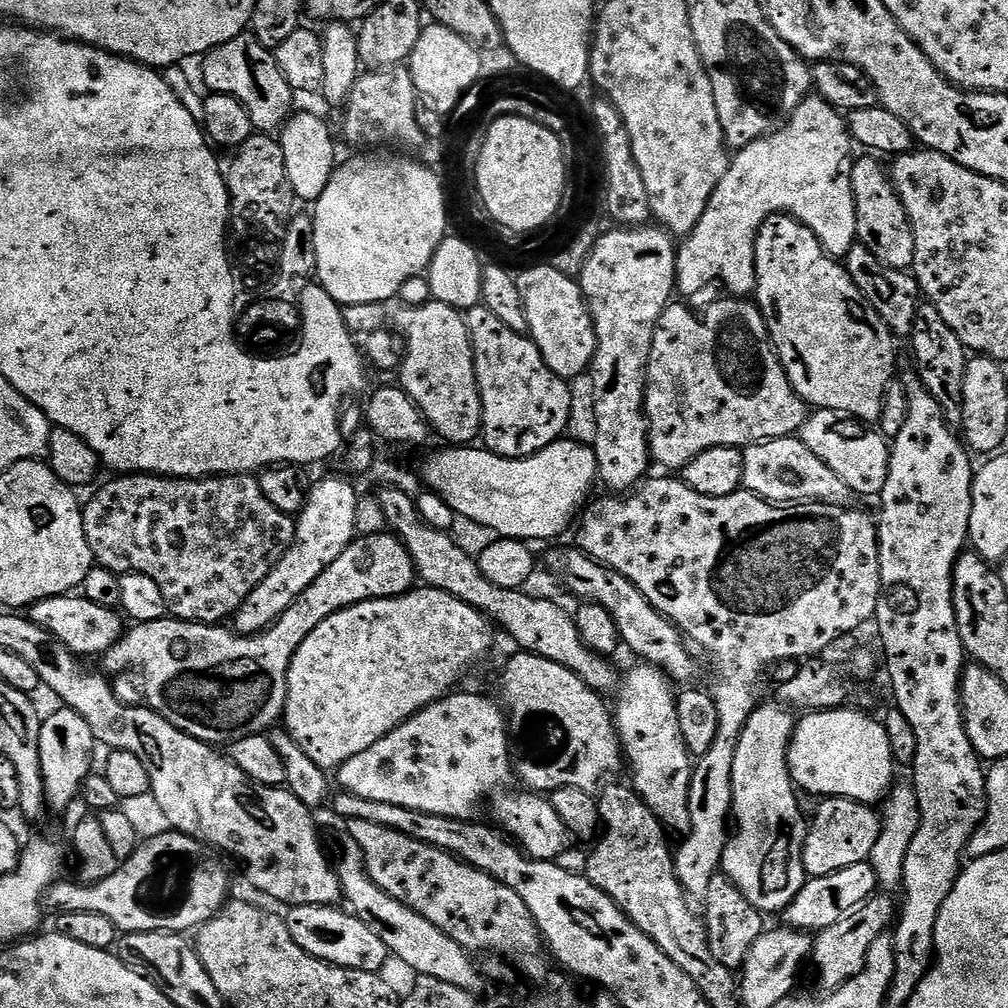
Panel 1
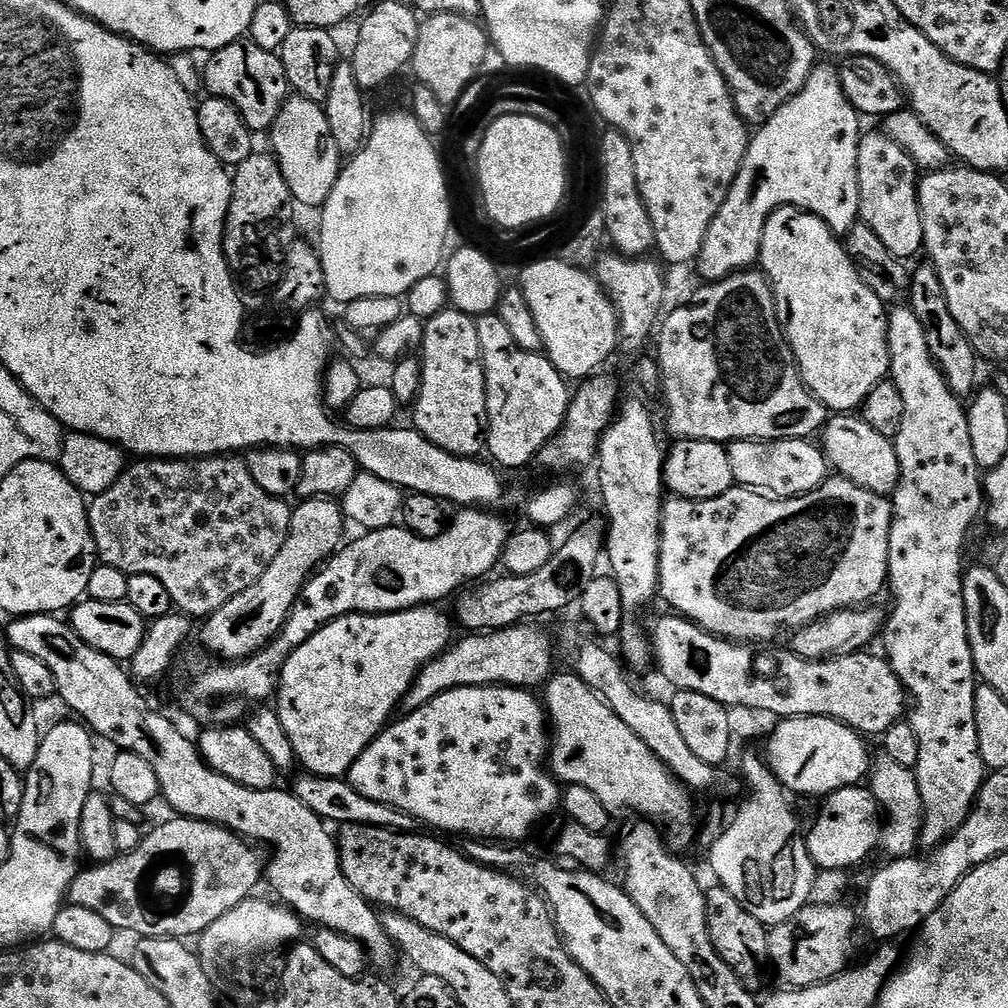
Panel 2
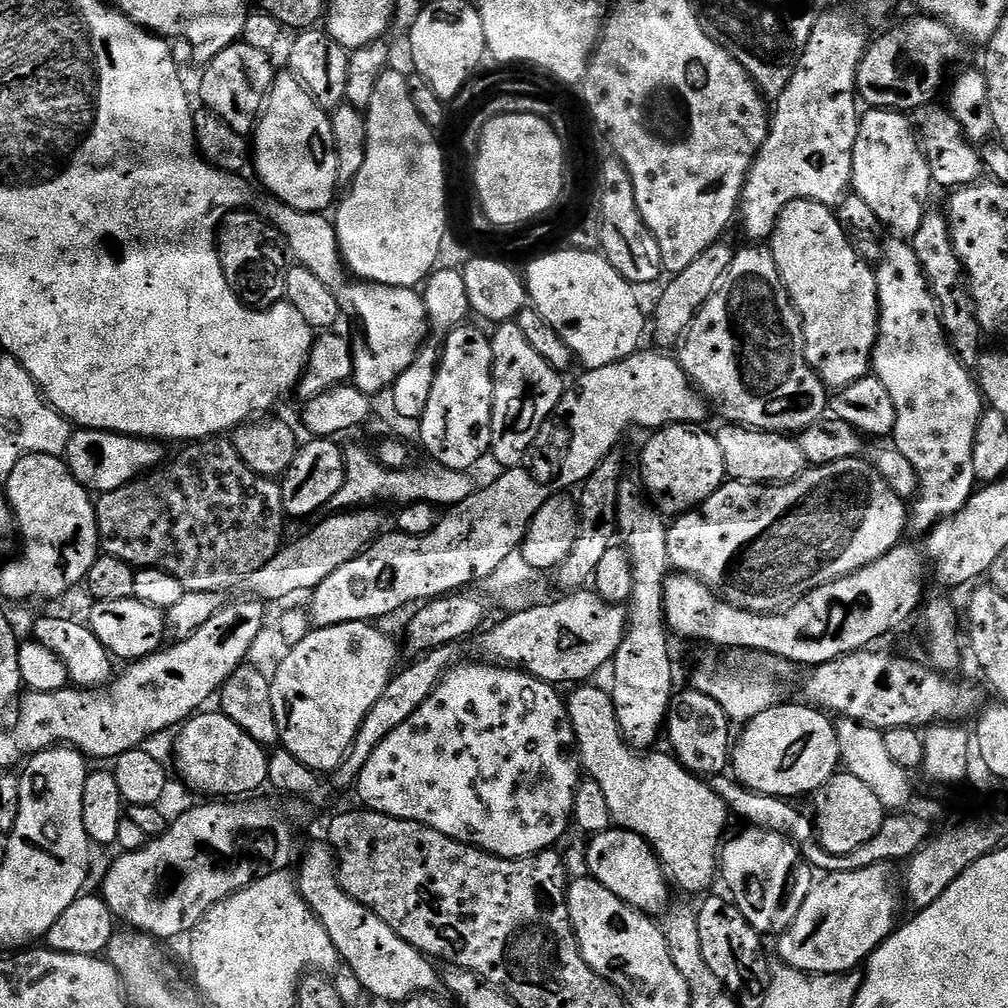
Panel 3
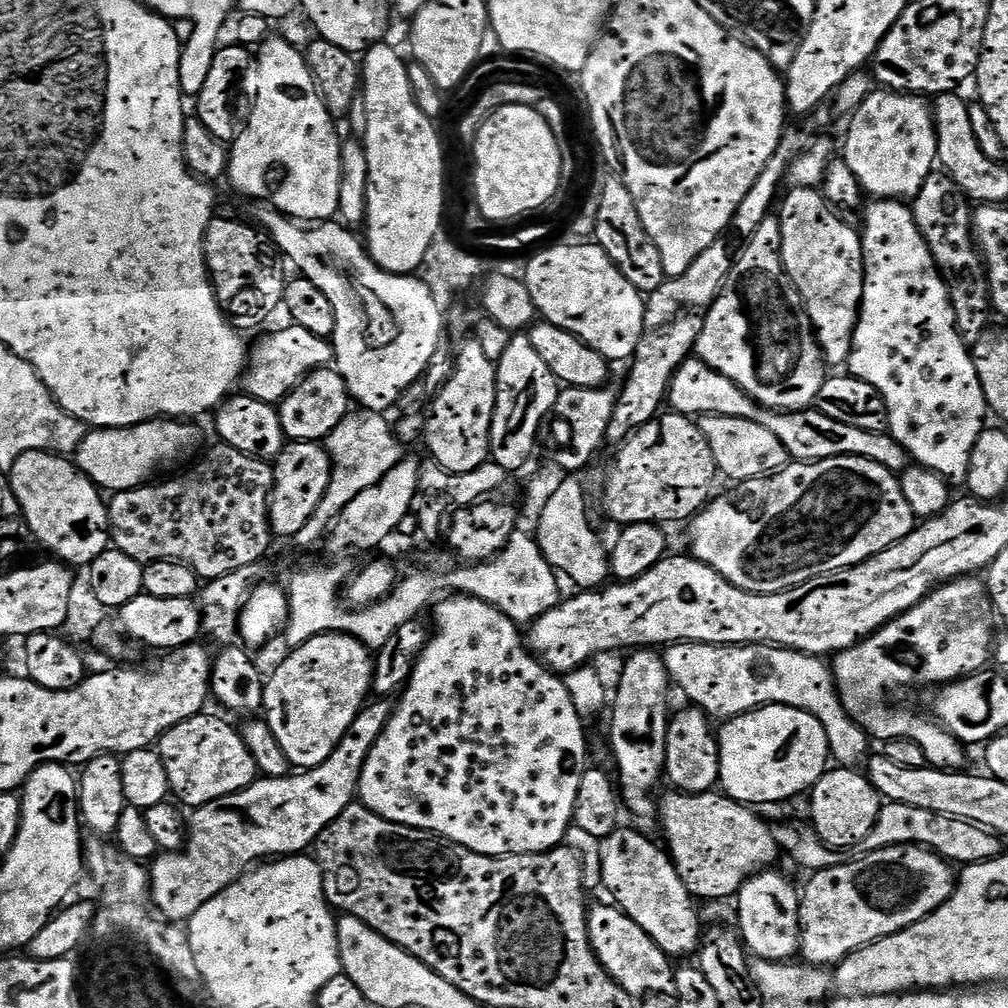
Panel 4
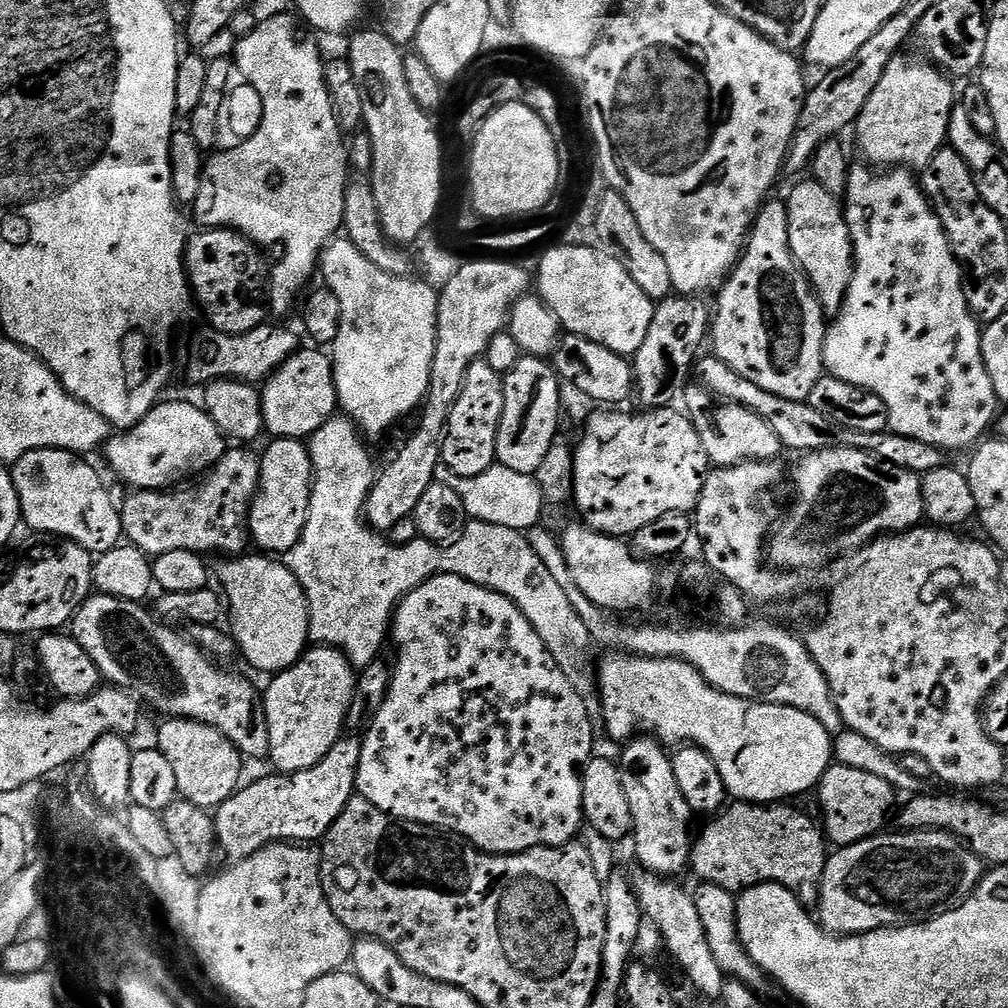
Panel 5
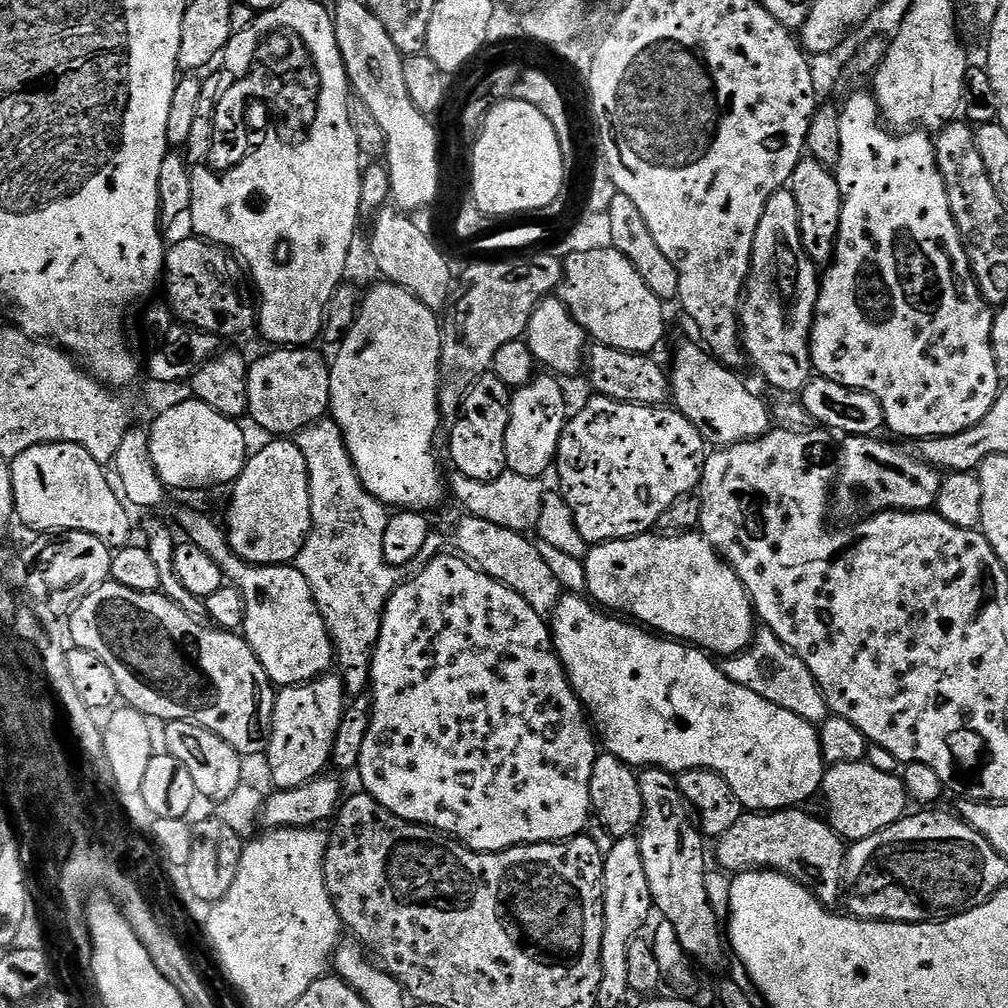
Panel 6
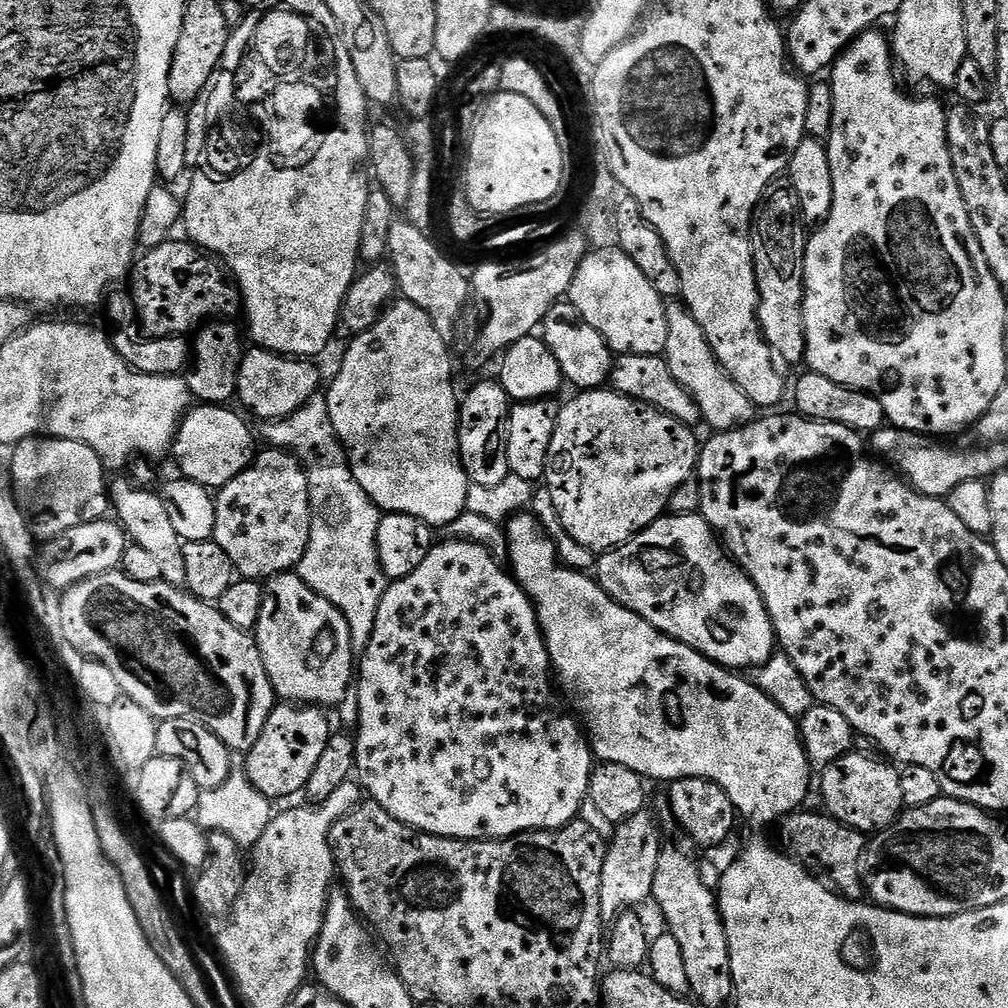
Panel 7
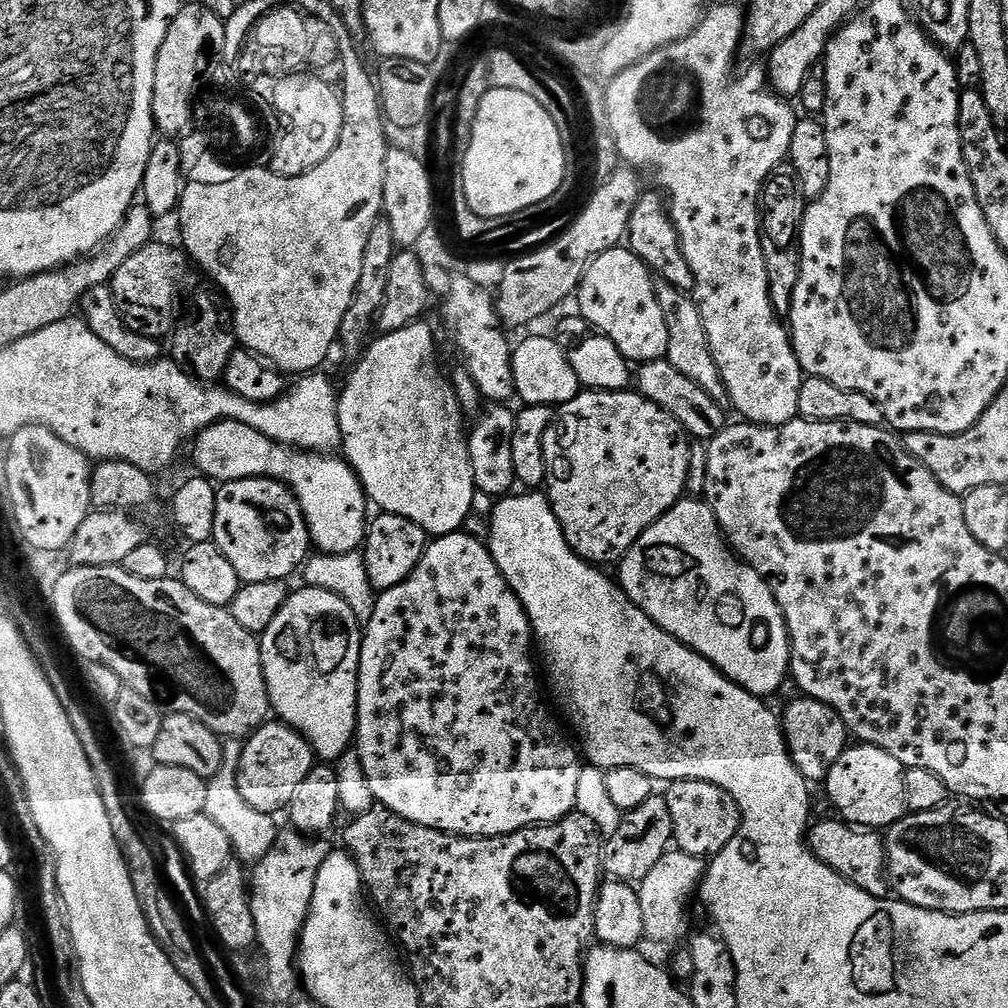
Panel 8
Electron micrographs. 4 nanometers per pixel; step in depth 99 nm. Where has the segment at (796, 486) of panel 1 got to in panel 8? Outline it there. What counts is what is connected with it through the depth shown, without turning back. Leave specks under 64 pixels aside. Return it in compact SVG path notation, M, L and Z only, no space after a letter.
M656 280L656 297L658 306L662 306L662 318L666 318L668 331L668 355L666 359L672 363L674 370L686 374L695 384L700 386L713 400L725 399L724 383L720 381L718 366L714 366L714 358L710 354L710 346L706 342L706 330L702 326L702 314L698 314L696 301L689 298L681 289L665 280Z

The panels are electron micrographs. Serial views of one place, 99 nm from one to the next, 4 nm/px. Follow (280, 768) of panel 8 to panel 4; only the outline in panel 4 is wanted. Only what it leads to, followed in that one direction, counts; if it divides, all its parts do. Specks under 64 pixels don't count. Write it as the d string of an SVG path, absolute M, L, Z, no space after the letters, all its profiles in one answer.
M328 632L324 636L310 638L310 642L291 649L287 654L289 656L273 670L272 677L267 677L262 716L274 738L278 738L278 746L282 746L289 765L303 770L326 762L326 758L334 754L338 742L342 742L346 730L350 730L350 722L354 722L372 690L374 656L362 642L353 636L343 636L341 632Z

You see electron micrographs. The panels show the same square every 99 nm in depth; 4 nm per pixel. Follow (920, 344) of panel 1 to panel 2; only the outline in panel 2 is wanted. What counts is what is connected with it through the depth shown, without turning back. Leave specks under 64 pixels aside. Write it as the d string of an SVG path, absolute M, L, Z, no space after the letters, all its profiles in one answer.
M924 262L917 272L913 271L910 276L910 307L912 313L921 323L922 334L926 336L926 346L930 348L930 354L936 365L940 368L944 380L950 386L954 395L968 398L977 391L976 364L978 357L974 346L966 338L964 331L954 322L950 310L946 306L946 298L938 282L938 276L932 265Z

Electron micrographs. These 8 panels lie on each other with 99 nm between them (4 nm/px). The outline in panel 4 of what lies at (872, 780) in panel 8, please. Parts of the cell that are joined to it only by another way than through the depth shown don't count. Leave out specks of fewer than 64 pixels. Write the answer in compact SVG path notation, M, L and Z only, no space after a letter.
M833 767L812 787L811 796L810 823L827 848L855 849L862 842L862 838L866 838L866 834L874 830L874 822L878 822L882 807L880 792L868 781L867 775L856 768Z

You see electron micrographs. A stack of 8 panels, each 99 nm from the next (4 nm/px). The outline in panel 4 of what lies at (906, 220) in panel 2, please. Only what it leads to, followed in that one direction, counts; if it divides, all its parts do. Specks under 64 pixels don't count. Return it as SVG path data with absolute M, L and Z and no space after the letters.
M873 90L862 103L851 113L848 124L848 137L844 140L842 159L850 170L854 170L854 178L864 188L869 197L878 200L898 200L911 202L922 190L922 182L937 167L936 123L932 117L932 104L923 96L914 96L907 92L890 92Z

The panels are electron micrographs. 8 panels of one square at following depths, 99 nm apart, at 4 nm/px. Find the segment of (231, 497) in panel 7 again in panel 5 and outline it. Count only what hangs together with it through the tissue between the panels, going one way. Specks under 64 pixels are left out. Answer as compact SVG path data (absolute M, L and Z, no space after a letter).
M276 438L271 443L260 456L260 488L252 500L248 530L251 543L255 547L257 544L261 553L283 554L300 541L308 521L312 497L312 459L304 440Z

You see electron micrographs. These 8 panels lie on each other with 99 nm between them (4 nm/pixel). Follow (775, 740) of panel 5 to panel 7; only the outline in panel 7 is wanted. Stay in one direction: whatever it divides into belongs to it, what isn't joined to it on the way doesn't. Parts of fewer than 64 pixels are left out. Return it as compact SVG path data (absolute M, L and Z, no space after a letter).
M519 514L513 516L506 524L506 539L508 550L506 559L512 563L510 567L511 575L520 583L525 594L531 598L536 606L536 617L540 620L540 629L544 631L544 641L548 647L548 659L558 677L559 687L564 687L563 695L572 699L571 707L575 715L582 721L583 727L590 730L590 747L593 753L600 752L624 752L622 762L630 766L638 775L652 780L664 780L671 782L682 778L706 778L722 790L734 802L737 813L748 820L753 820L756 824L772 824L783 821L785 816L791 816L793 812L801 807L800 804L808 796L808 787L813 787L814 769L808 762L808 755L804 749L804 741L800 739L800 729L797 721L793 717L787 716L772 699L760 688L757 688L751 679L743 680L743 675L729 670L714 661L703 656L700 652L695 652L690 646L686 646L681 640L675 640L673 636L668 636L660 632L650 622L646 622L636 612L624 607L619 599L611 600L609 593L601 588L599 583L591 575L583 576L580 572L575 572L572 568L559 568L556 565L556 544L544 533L544 528L529 514Z

